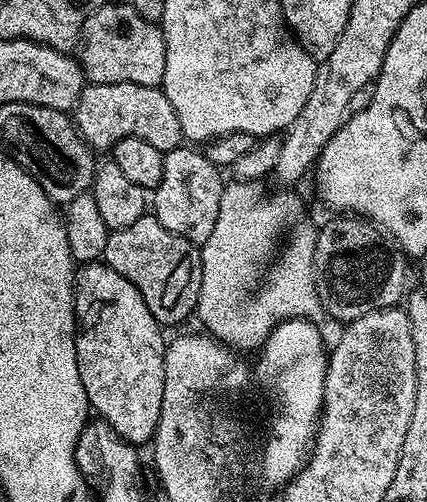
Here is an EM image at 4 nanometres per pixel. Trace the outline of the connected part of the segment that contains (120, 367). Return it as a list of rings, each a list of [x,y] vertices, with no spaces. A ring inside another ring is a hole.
[[[99,261],[77,268],[74,277],[74,318],[76,320],[76,365],[80,369],[80,381],[84,385],[86,401],[91,412],[110,426],[118,438],[135,445],[149,444],[153,440],[160,421],[160,405],[164,401],[164,357],[167,340],[162,340],[164,328],[152,317],[144,297],[116,269]]]

